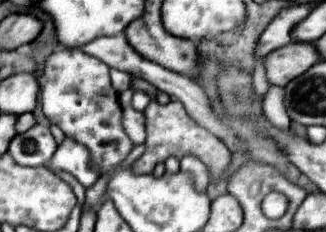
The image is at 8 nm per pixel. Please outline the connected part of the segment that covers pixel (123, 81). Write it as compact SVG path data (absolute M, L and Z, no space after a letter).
M110 70L110 76L112 76L112 84L114 84L114 80L118 82L118 86L114 86L118 92L122 92L122 90L128 90L128 88L130 88L130 84L132 84L132 74L128 74L128 72Z

